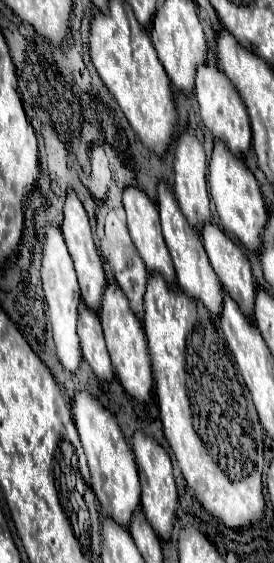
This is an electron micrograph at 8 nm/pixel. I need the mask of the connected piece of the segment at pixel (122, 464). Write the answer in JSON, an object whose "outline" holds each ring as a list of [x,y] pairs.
{"outline":[[[79,392],[73,398],[73,420],[87,456],[89,472],[91,472],[91,488],[101,504],[101,510],[113,518],[119,526],[127,528],[133,512],[140,506],[141,487],[139,474],[135,468],[135,456],[127,446],[117,420],[109,410],[105,410],[91,394]]]}

